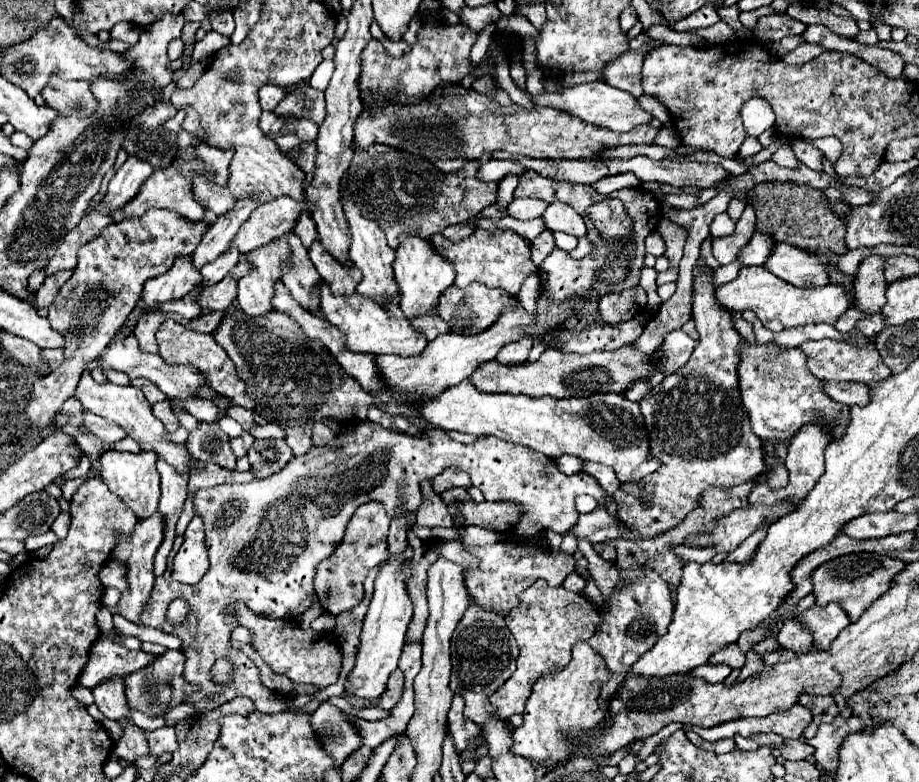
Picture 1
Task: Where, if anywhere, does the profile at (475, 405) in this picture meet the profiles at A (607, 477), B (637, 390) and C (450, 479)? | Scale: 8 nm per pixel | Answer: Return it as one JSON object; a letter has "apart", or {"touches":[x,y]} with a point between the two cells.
{"A":{"touches":[605,465]},"B":{"touches":[629,399]},"C":"apart"}

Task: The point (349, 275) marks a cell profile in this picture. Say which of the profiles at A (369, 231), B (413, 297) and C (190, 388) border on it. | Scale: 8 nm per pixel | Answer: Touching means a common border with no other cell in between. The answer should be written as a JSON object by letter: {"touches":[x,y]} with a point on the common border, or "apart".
{"A":{"touches":[361,273]},"B":"apart","C":"apart"}

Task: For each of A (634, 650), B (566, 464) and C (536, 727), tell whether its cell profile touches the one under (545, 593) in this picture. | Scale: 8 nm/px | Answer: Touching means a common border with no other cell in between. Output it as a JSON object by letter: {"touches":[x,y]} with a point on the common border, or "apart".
{"A":{"touches":[597,626]},"B":"apart","C":{"touches":[550,673]}}

